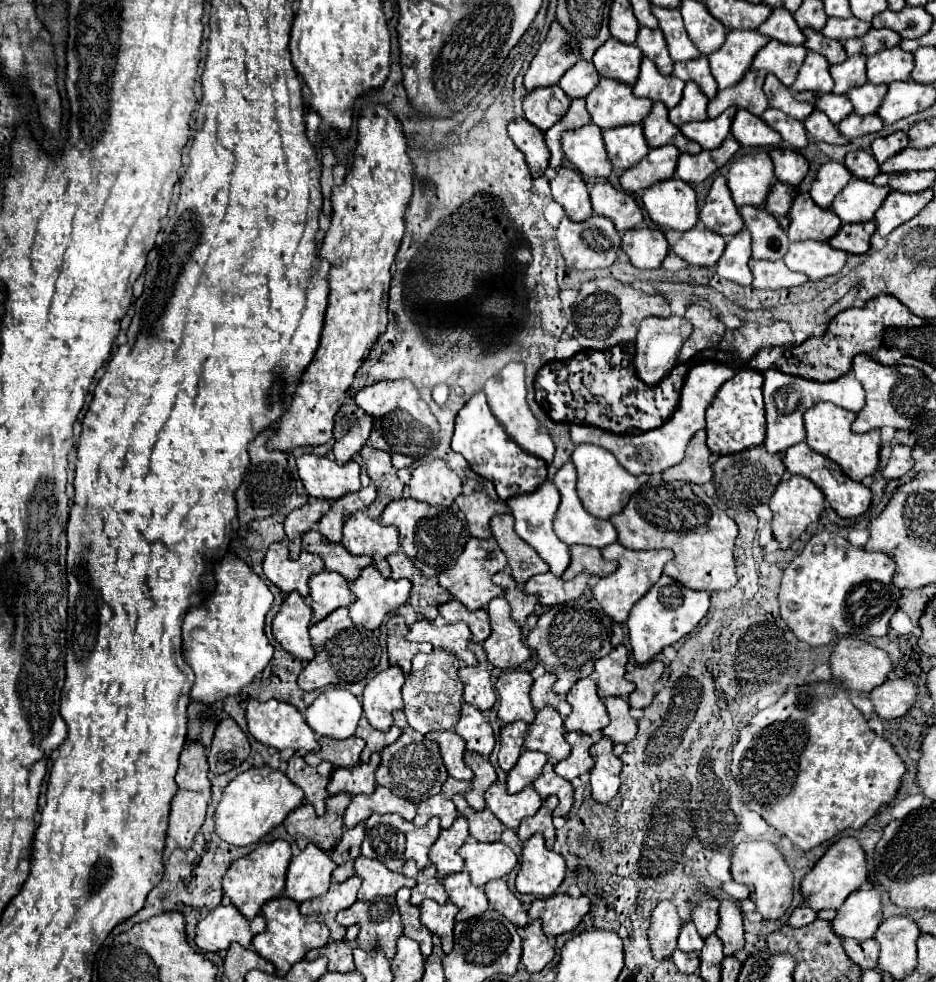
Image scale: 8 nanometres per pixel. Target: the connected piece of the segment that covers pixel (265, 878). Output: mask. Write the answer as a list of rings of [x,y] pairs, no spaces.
[[[286,840],[258,844],[256,850],[246,854],[246,858],[238,858],[236,862],[232,862],[232,866],[228,868],[228,874],[224,874],[224,880],[222,880],[224,896],[230,898],[230,902],[242,912],[244,918],[252,920],[260,912],[264,902],[278,898],[282,894],[290,858],[292,858],[290,844]]]

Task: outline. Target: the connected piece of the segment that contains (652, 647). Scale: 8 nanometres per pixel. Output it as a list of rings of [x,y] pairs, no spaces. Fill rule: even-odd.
[[[664,574],[652,586],[652,590],[634,604],[630,618],[626,622],[630,644],[632,644],[632,654],[634,654],[636,662],[640,662],[640,664],[650,662],[666,646],[672,646],[674,642],[678,642],[680,638],[690,634],[700,624],[700,620],[706,616],[708,606],[710,606],[708,592],[686,588],[682,582]]]

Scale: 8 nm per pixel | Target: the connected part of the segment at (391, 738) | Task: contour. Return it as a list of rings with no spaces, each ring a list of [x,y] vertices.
[[[360,718],[356,736],[360,736],[360,738],[366,740],[366,748],[362,750],[360,760],[362,760],[362,762],[368,762],[374,752],[380,752],[380,750],[386,748],[388,744],[396,742],[396,740],[400,738],[400,734],[402,734],[402,730],[400,730],[398,726],[392,726],[390,730],[376,730],[376,728],[372,728],[372,726],[366,722],[366,718]]]

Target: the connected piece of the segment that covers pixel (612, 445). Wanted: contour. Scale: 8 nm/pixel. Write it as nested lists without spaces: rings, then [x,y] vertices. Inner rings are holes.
[[[702,362],[702,364],[694,364],[688,368],[686,376],[684,376],[684,384],[682,384],[682,392],[680,392],[680,404],[676,408],[676,412],[670,416],[670,420],[666,424],[662,424],[660,428],[648,430],[646,434],[640,436],[618,436],[594,426],[584,426],[584,424],[572,424],[570,426],[570,436],[572,442],[582,444],[598,444],[606,450],[610,450],[618,462],[630,470],[632,474],[660,474],[670,466],[676,466],[678,462],[682,462],[684,454],[686,454],[686,446],[690,442],[690,438],[706,428],[706,408],[712,404],[716,392],[720,390],[720,386],[730,380],[736,374],[736,368],[732,364],[720,364],[720,362]]]

